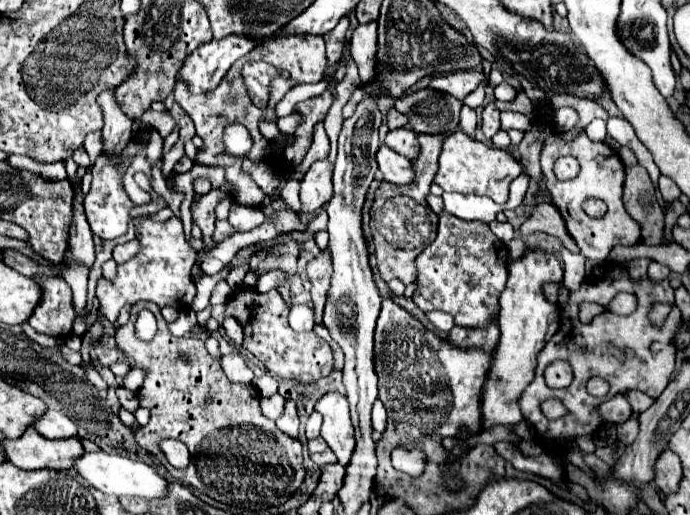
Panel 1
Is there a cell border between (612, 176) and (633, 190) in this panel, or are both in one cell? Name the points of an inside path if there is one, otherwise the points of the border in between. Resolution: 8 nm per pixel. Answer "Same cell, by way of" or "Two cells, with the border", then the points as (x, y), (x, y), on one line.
Two cells, with the border (626, 168), (623, 184), (623, 202), (630, 217), (640, 224), (641, 242)

